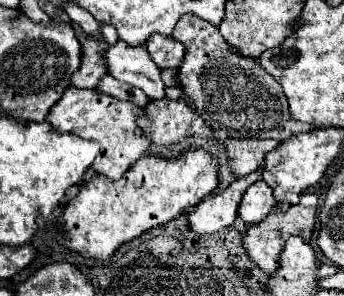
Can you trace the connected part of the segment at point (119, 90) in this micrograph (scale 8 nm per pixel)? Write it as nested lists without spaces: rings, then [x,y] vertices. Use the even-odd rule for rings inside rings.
[[[106,75],[106,77],[102,79],[102,83],[98,83],[96,89],[100,89],[100,91],[106,93],[106,95],[112,95],[112,97],[116,97],[116,99],[134,101],[134,103],[138,103],[138,105],[146,105],[146,103],[150,101],[150,99],[146,99],[146,95],[142,93],[142,89],[136,89],[136,87],[132,87],[132,85],[128,85],[128,83],[122,83],[122,81],[118,81],[118,79],[110,77],[110,75]]]

